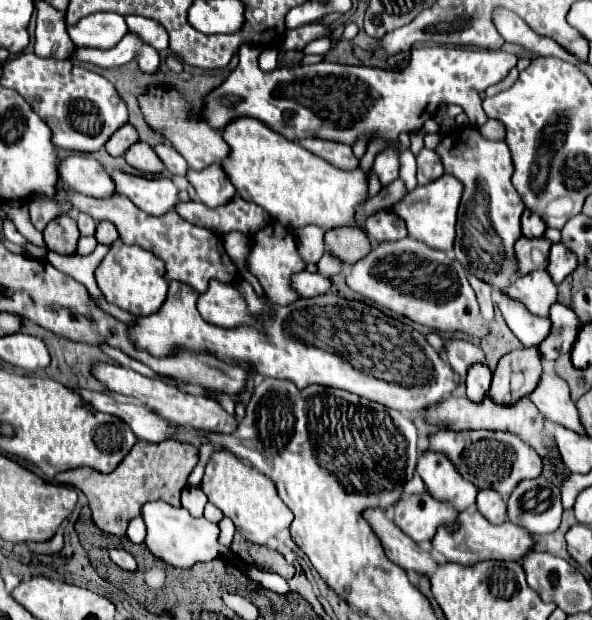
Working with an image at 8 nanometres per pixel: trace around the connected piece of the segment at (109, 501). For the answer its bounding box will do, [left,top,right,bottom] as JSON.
[55,440,199,536]

